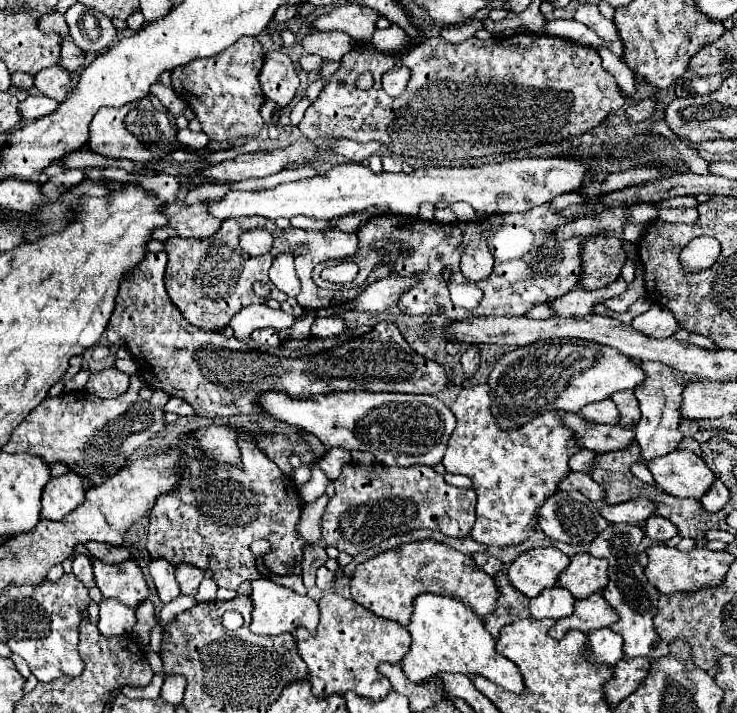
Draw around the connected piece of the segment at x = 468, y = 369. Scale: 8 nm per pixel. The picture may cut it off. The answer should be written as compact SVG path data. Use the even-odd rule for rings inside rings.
M469 345L469 349L461 355L461 365L465 369L465 377L471 377L477 371L479 359L481 359L481 355L479 355L477 345Z

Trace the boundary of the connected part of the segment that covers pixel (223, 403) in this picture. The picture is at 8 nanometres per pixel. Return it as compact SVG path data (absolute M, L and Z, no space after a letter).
M165 251L147 253L145 259L125 275L119 295L115 299L115 311L107 325L107 341L109 345L117 345L121 339L125 339L125 345L131 351L131 357L141 369L139 377L151 389L161 389L171 397L181 397L187 403L191 403L195 409L195 415L223 417L223 415L259 413L267 417L267 411L263 411L263 407L259 405L259 395L263 395L263 391L283 391L291 395L291 399L309 399L311 395L323 395L323 393L329 395L329 393L341 393L341 391L373 391L373 393L389 391L389 393L437 395L451 383L451 371L437 361L417 355L407 345L407 341L403 339L395 323L391 321L379 321L377 325L373 325L371 333L339 341L337 347L331 347L327 351L319 351L313 355L295 357L295 359L277 357L273 353L251 349L249 345L245 345L235 337L227 339L217 331L205 331L201 327L195 327L181 315L181 311L173 305L173 301L165 291L165 285L163 285L165 265L167 265Z

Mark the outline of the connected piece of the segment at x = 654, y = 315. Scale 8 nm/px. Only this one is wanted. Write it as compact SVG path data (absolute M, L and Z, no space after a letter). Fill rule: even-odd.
M651 305L649 311L645 311L643 315L635 317L631 321L631 325L651 337L671 337L675 335L675 331L681 329L677 317L671 313L671 309L663 307L663 305Z

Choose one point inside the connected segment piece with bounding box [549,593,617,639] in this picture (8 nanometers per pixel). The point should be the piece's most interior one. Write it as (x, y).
(594, 612)

